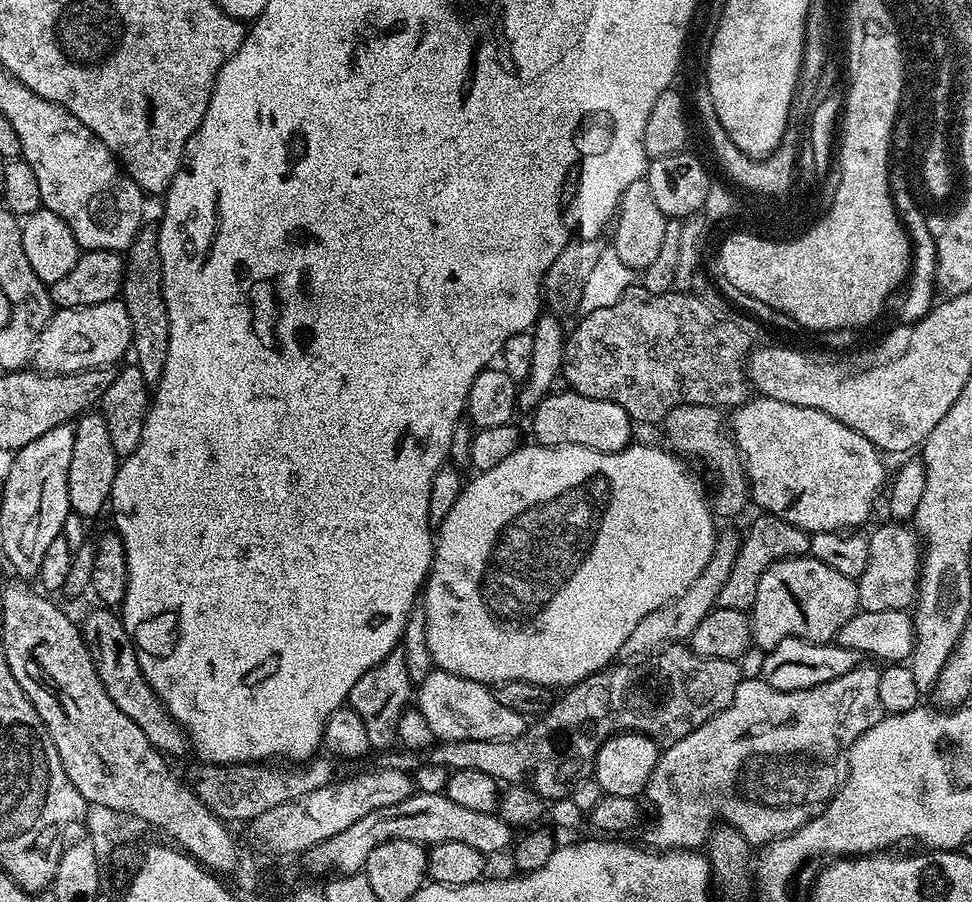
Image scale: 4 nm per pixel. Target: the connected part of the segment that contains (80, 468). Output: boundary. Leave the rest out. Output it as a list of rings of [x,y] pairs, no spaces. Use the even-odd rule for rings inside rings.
[[[88,410],[75,421],[74,454],[70,454],[70,474],[68,475],[68,507],[73,513],[85,518],[105,511],[112,495],[114,478],[118,467],[118,457],[114,442],[110,442],[103,415],[96,410]]]

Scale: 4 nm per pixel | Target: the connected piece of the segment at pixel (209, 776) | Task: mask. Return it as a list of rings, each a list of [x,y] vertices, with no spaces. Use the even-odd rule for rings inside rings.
[[[313,758],[303,766],[280,766],[272,768],[271,763],[255,764],[209,764],[205,763],[190,779],[190,787],[197,798],[209,808],[219,820],[257,820],[266,810],[274,806],[282,806],[282,802],[290,802],[318,790],[322,786],[333,783],[338,773],[331,759]]]

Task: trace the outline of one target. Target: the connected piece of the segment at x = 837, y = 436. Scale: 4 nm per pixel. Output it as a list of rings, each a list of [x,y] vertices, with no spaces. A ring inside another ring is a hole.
[[[752,398],[731,413],[730,431],[732,439],[736,442],[736,447],[740,449],[744,462],[744,472],[748,475],[748,491],[751,503],[753,505],[757,504],[761,513],[782,518],[786,522],[798,526],[803,532],[811,534],[814,532],[843,532],[845,530],[859,529],[864,526],[860,524],[867,522],[868,515],[871,514],[872,507],[876,504],[876,499],[879,496],[881,499],[882,493],[885,491],[884,464],[880,461],[882,456],[877,448],[865,436],[850,430],[850,426],[842,426],[842,422],[830,418],[830,414],[822,414],[816,408],[803,408],[802,406],[794,406],[793,404],[767,398]]]

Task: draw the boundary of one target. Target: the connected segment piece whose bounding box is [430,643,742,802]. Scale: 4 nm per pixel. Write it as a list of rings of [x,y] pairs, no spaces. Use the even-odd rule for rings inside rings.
[[[683,643],[670,644],[659,652],[641,659],[639,662],[616,662],[611,666],[587,676],[585,680],[571,685],[564,696],[535,722],[529,723],[527,730],[513,740],[445,740],[431,749],[431,763],[447,766],[449,770],[482,770],[505,785],[521,784],[534,790],[545,802],[571,797],[578,782],[589,779],[596,766],[596,755],[604,742],[621,732],[639,732],[649,736],[657,745],[667,746],[686,738],[698,726],[714,718],[730,706],[734,690],[738,690],[742,673],[735,660],[719,660],[709,656],[699,656],[691,647]]]

